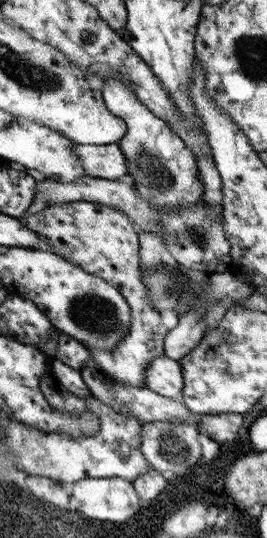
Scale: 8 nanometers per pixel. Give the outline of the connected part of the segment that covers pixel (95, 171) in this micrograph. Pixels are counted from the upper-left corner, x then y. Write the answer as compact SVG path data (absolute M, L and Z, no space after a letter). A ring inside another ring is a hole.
M77 145L74 147L77 163L85 175L106 180L126 179L125 159L118 145Z

